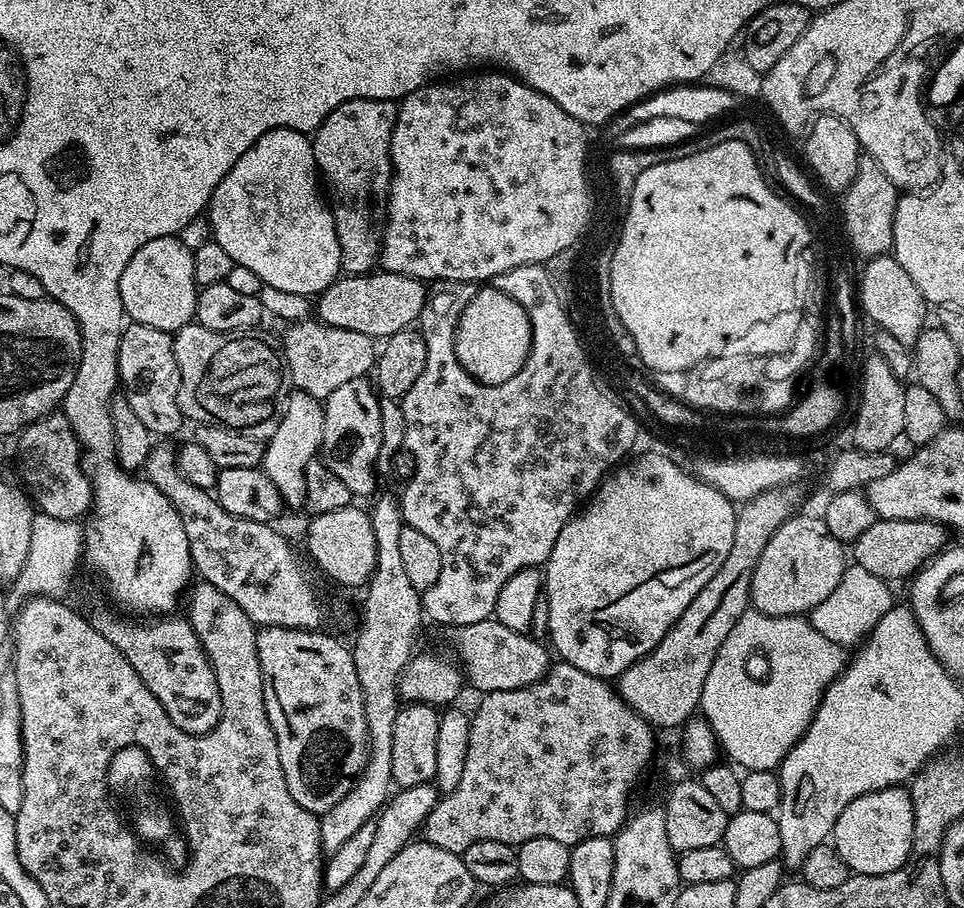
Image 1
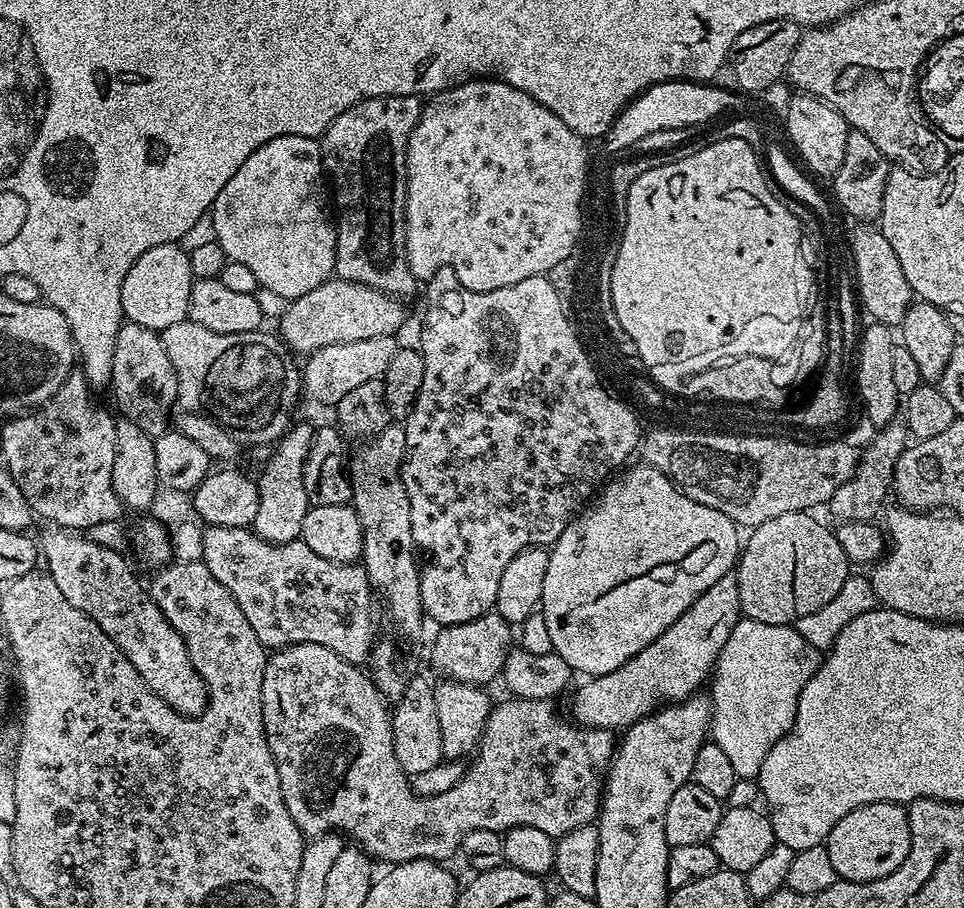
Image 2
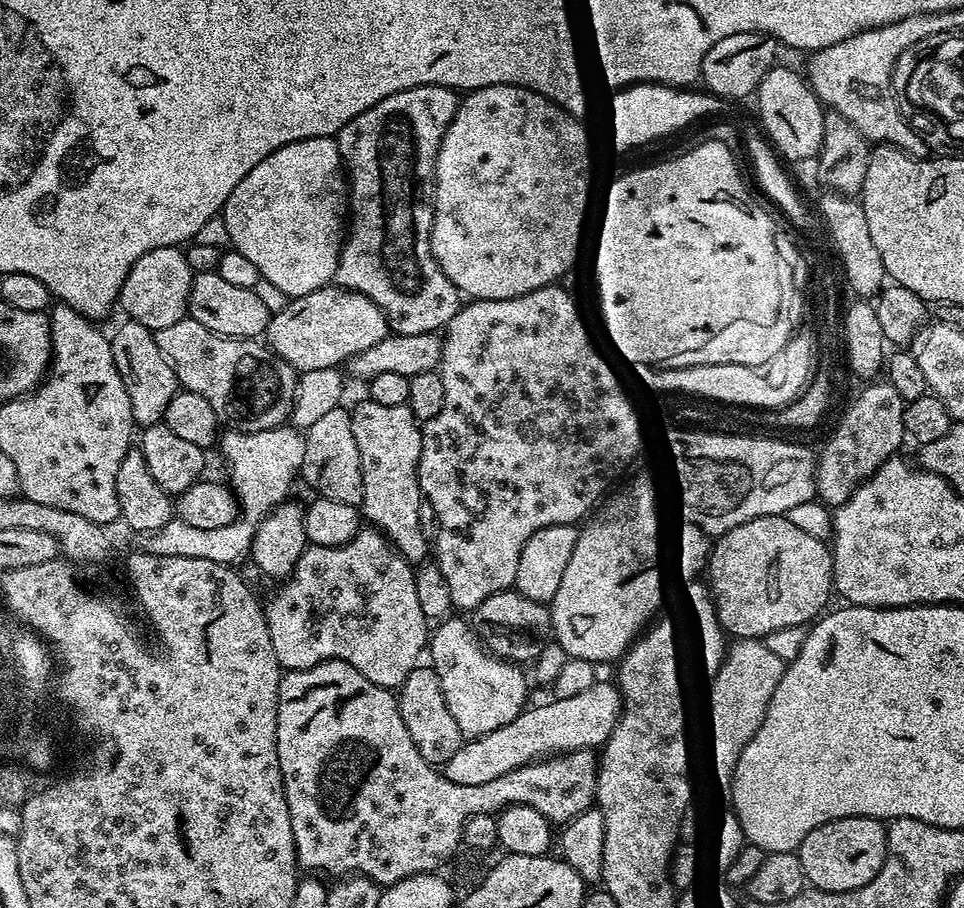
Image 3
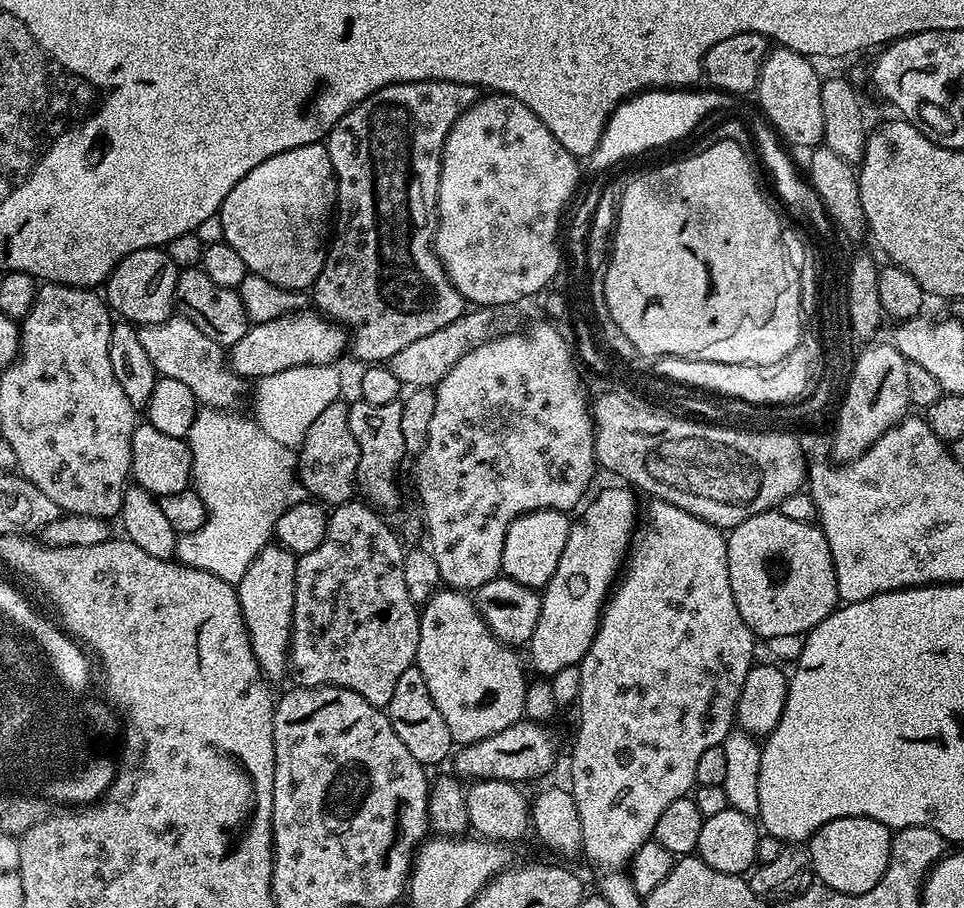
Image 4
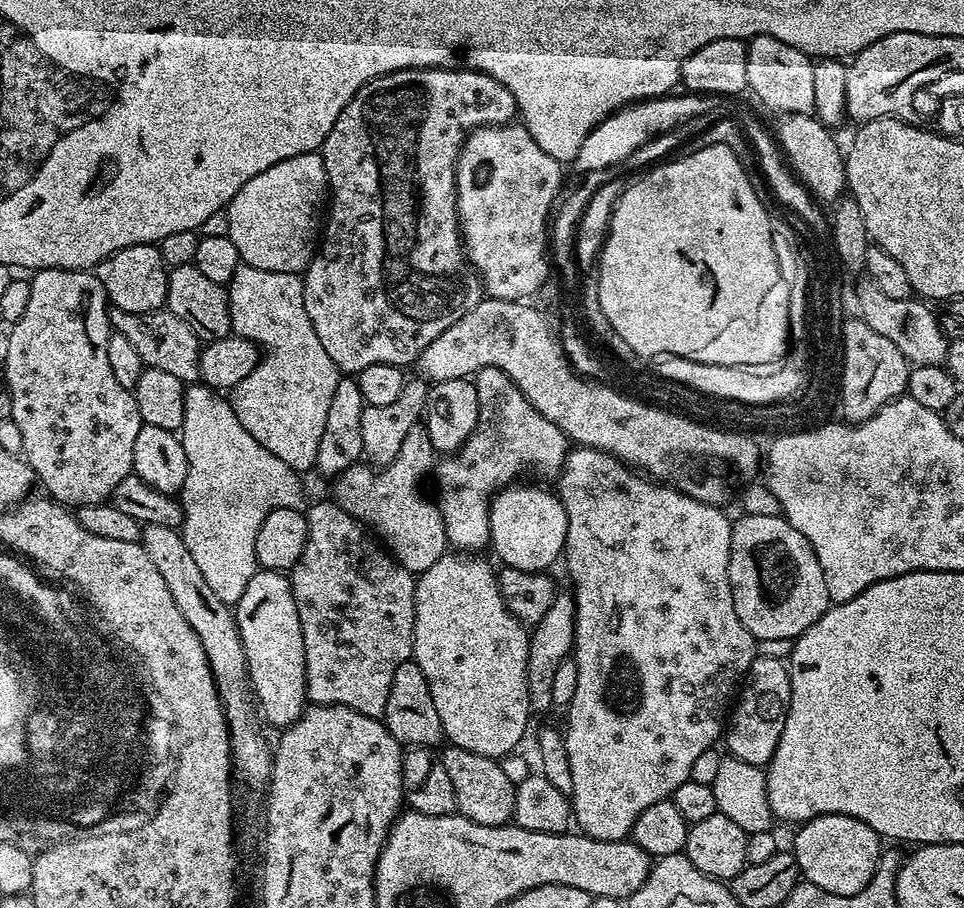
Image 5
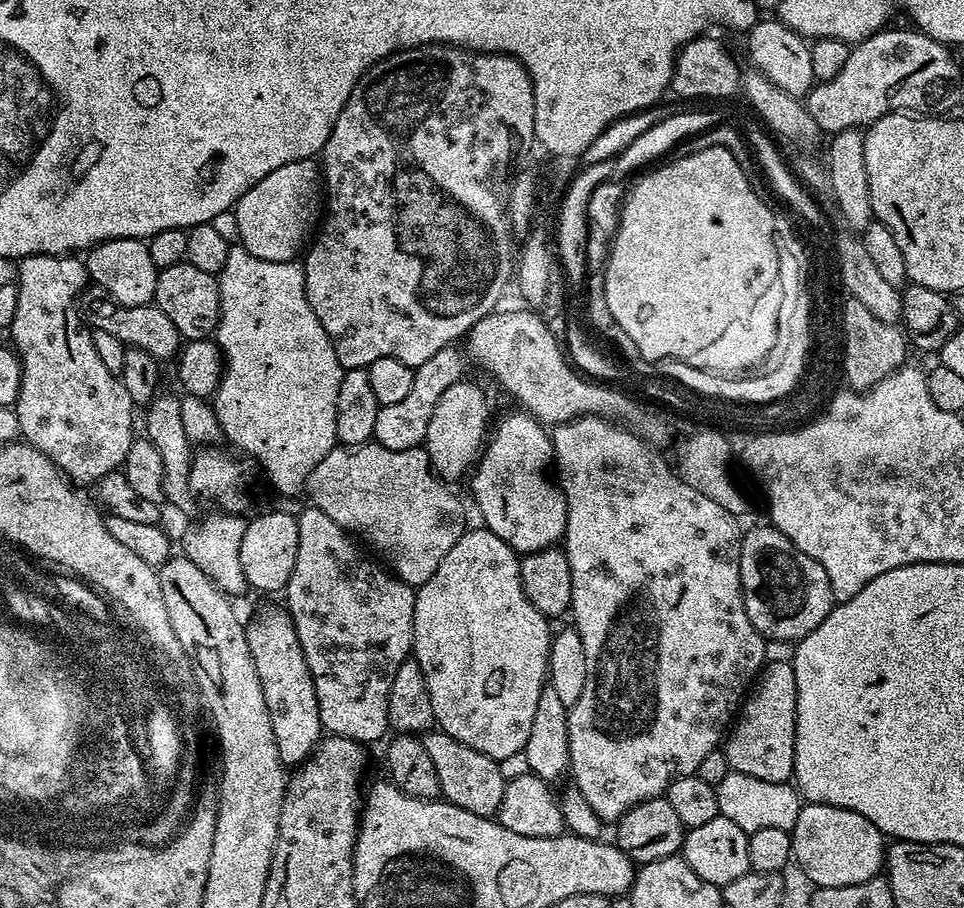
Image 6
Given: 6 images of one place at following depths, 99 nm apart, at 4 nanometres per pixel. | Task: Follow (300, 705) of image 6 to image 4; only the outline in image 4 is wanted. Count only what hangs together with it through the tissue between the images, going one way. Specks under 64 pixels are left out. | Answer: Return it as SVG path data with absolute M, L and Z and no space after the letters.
M268 542L260 549L254 562L250 562L240 583L235 585L252 652L260 664L260 671L269 677L278 675L284 664L286 668L292 610L296 601L296 561L297 557L289 549L279 543Z

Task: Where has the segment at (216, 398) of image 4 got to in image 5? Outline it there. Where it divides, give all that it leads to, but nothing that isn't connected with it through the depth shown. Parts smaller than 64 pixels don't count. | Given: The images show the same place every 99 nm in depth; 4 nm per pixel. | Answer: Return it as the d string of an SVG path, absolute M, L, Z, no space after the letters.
M112 308L110 312L112 327L115 332L122 334L138 350L138 358L150 368L166 370L174 374L174 378L192 382L200 375L200 353L202 341L178 318L167 310L129 310Z

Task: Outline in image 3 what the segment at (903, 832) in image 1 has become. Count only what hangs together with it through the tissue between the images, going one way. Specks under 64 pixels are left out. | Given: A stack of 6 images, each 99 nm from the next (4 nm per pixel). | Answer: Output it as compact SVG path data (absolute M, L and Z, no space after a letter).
M847 816L841 820L827 825L823 829L820 840L820 852L818 859L823 879L829 880L831 887L837 892L849 892L855 888L866 886L871 880L876 879L885 871L884 863L888 860L888 832L885 821L876 820L870 816Z

